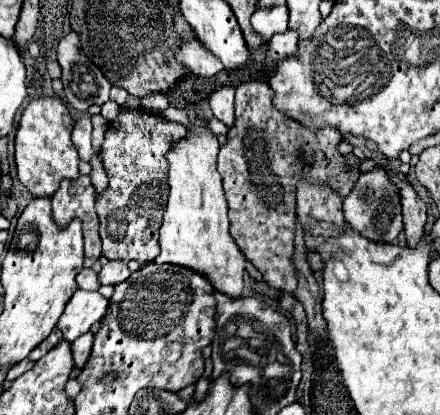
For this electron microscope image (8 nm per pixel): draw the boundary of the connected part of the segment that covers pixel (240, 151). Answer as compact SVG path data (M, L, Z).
M244 82L236 88L236 122L228 132L226 146L220 148L218 154L218 172L224 180L224 192L228 200L228 218L230 218L230 234L236 244L242 248L246 260L250 260L264 276L264 280L280 290L292 292L296 288L296 276L292 268L292 250L294 250L294 194L298 178L320 180L336 188L342 196L350 192L354 182L358 180L360 170L350 170L344 166L342 154L336 150L340 144L340 134L334 128L308 130L302 128L296 120L286 118L272 104L272 92L266 82Z

